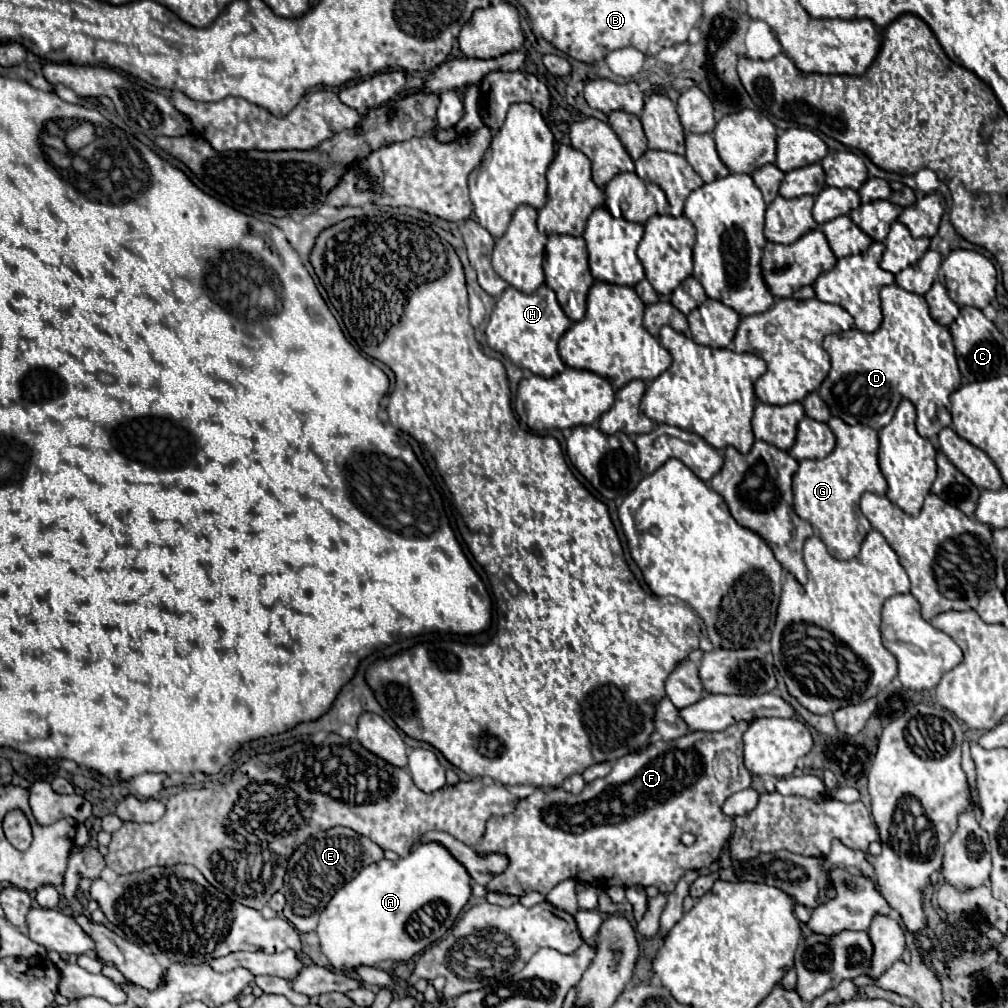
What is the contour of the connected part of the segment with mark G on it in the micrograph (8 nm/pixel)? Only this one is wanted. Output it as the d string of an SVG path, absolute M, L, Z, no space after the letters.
M831 418L827 424L837 438L837 446L823 460L799 462L799 470L793 476L795 512L803 520L807 520L815 530L819 530L819 538L825 542L831 556L835 556L837 560L851 560L859 554L861 542L871 532L871 524L861 514L859 498L865 492L887 492L887 482L877 462L879 434L877 430L863 424L843 424L843 420L839 418Z

